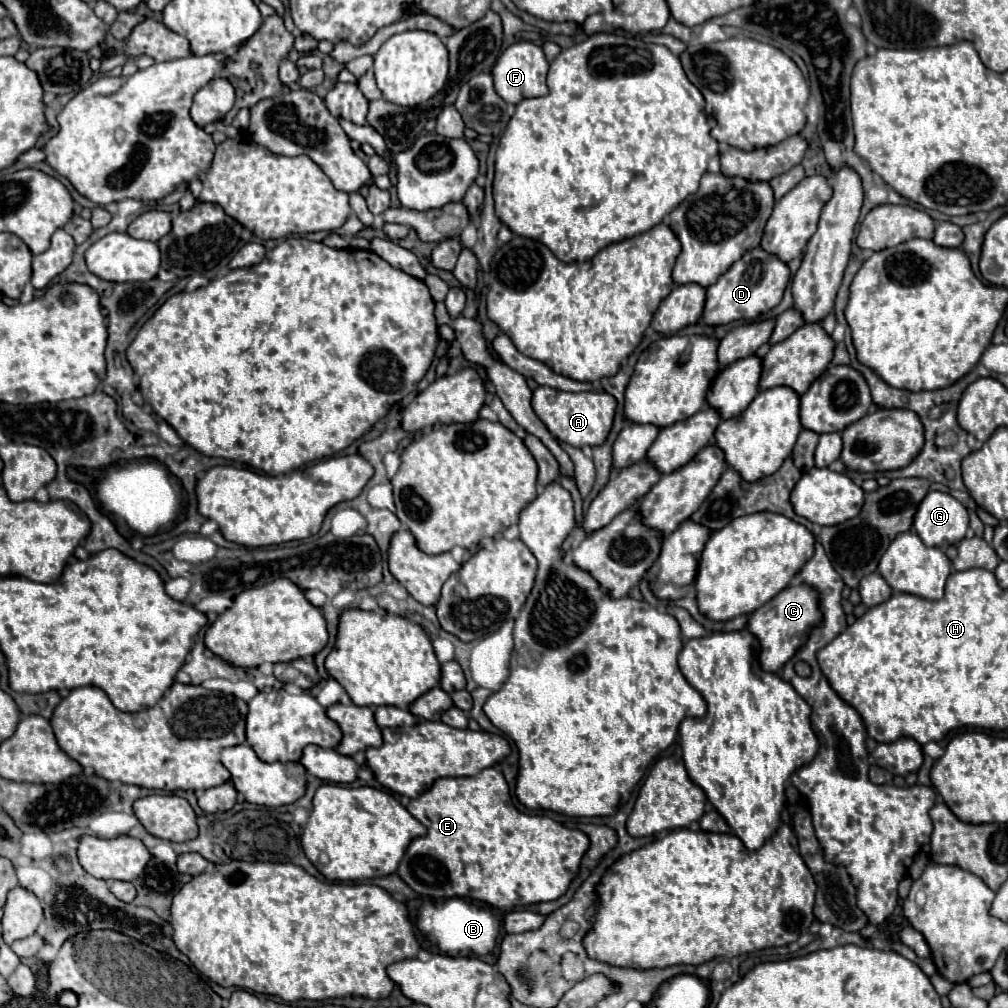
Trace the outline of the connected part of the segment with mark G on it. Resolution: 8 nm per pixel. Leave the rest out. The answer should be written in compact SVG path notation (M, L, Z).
M929 492L913 520L913 528L927 546L945 550L959 544L969 528L969 514L965 506L945 492Z

